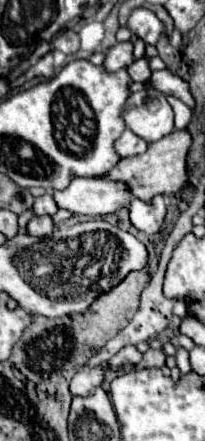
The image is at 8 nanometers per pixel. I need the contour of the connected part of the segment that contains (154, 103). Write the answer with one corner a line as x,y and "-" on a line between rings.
143,89
131,93
121,109
125,125
147,143
159,141
173,131
173,109
163,93

